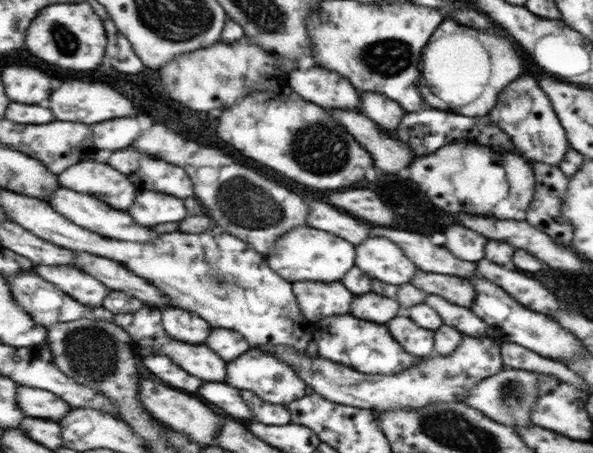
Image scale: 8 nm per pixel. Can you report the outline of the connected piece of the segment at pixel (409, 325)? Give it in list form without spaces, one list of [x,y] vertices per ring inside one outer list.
[[[401,313],[398,318],[388,320],[386,326],[390,332],[394,332],[394,337],[402,348],[405,348],[411,355],[428,358],[435,354],[436,332],[422,328],[411,317]]]

